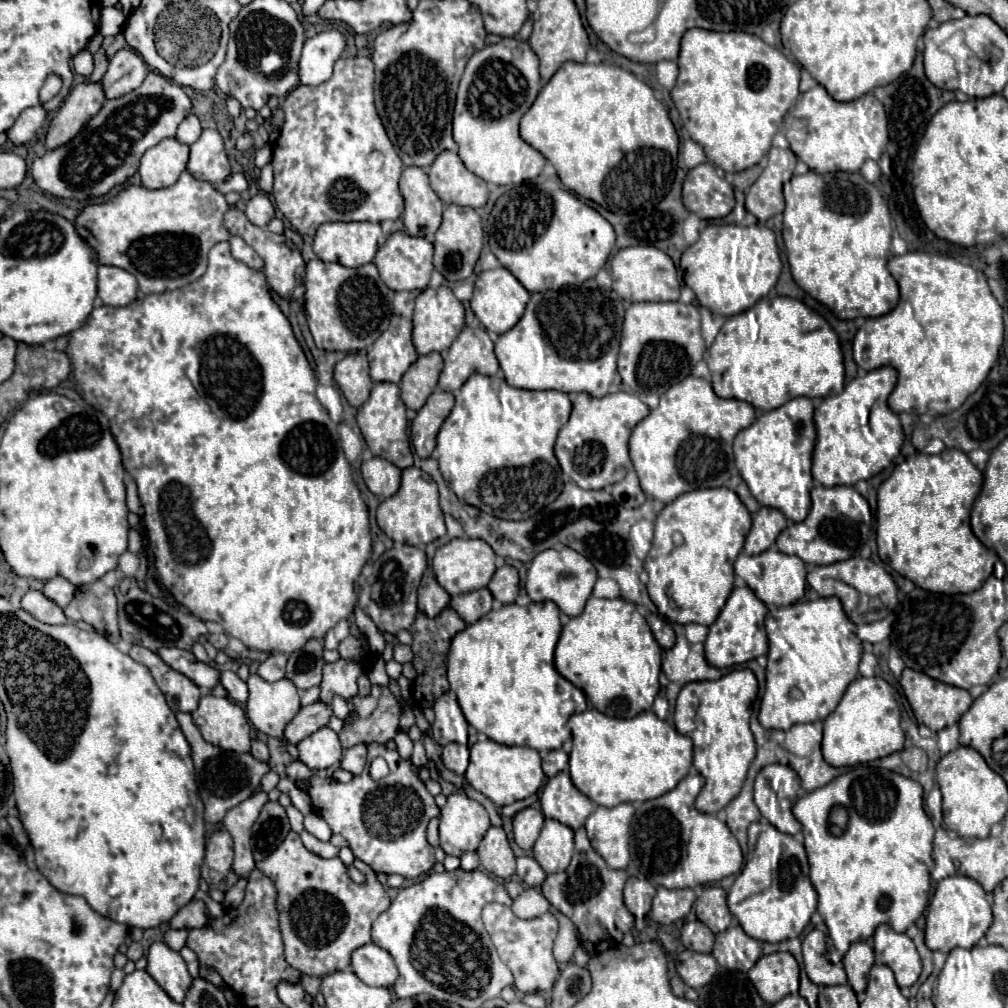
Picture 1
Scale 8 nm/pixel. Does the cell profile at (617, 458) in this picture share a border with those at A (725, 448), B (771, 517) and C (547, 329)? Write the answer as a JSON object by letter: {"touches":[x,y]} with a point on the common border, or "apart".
{"A":{"touches":[637,424]},"B":"apart","C":{"touches":[593,395]}}

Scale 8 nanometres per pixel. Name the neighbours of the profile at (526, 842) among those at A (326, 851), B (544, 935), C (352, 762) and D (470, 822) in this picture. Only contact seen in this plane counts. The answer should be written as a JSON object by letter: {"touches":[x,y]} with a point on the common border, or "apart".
{"A":"apart","B":"apart","C":"apart","D":"apart"}

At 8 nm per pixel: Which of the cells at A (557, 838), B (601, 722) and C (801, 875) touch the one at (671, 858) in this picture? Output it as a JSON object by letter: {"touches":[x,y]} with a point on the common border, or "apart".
{"A":"apart","B":{"touches":[665,792]},"C":{"touches":[742,865]}}

